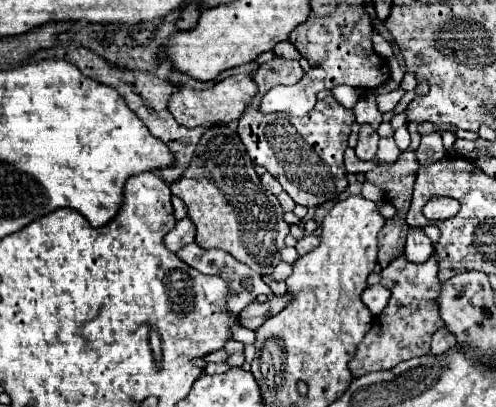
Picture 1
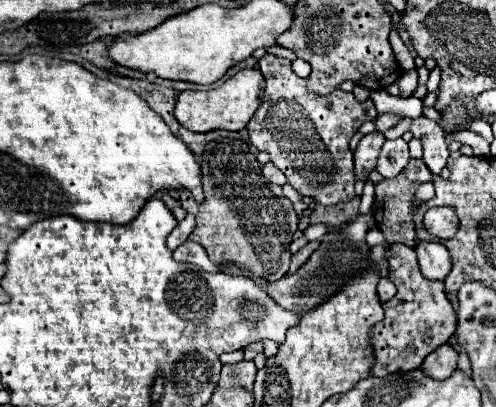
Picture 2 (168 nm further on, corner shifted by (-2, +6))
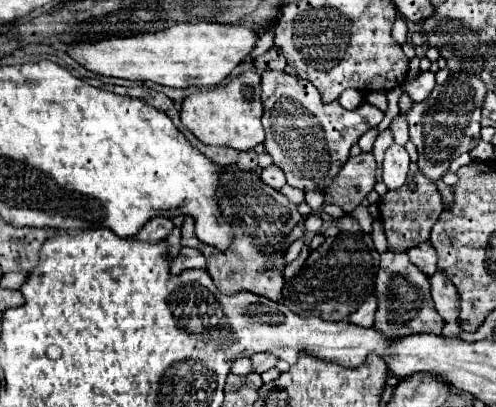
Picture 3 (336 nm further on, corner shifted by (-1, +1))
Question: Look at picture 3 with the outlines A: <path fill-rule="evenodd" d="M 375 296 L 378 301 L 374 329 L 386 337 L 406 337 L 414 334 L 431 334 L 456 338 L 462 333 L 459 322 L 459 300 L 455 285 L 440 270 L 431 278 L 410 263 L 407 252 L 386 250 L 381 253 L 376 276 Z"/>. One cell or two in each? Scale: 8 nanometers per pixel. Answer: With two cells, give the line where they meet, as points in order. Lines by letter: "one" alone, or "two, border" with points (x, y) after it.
A: two, border (430, 278), (430, 296), (434, 303), (435, 311), (443, 321), (441, 335)

